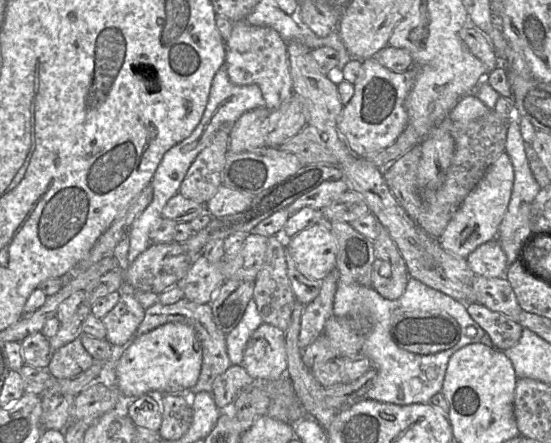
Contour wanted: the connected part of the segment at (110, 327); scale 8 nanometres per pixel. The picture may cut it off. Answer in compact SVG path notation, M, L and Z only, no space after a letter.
M121 290L118 303L102 319L106 329L106 340L111 345L123 345L132 341L144 319L145 308L131 291L138 290Z

